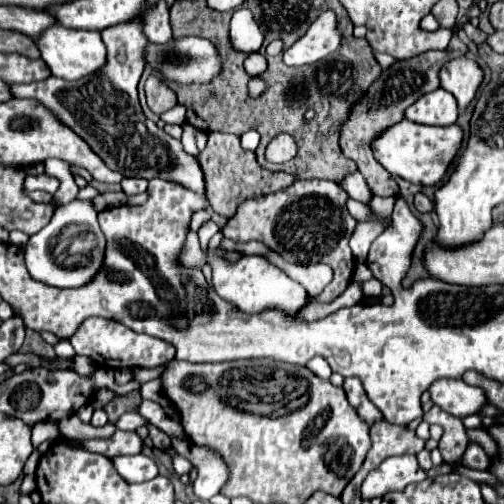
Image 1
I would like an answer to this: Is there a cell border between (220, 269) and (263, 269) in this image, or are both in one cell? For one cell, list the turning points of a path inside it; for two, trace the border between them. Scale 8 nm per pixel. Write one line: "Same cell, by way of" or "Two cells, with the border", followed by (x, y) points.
Same cell, by way of (246, 273)

